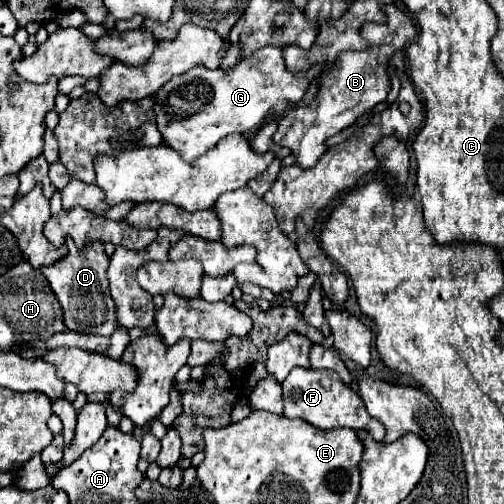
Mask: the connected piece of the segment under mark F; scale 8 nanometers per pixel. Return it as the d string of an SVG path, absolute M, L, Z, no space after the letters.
M295 367L291 375L281 383L283 385L283 415L295 419L303 419L323 431L333 431L335 427L349 427L349 429L367 429L373 425L373 419L365 411L365 405L357 391L345 385L335 371L319 371L319 369L305 369Z

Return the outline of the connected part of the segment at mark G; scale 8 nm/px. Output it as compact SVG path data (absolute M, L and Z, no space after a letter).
M261 47L251 59L241 59L231 69L193 67L167 81L155 95L157 127L163 141L177 149L185 161L195 161L213 149L229 133L247 133L265 123L271 113L283 113L303 99L311 79L321 73L321 65L291 73L283 61L281 47Z

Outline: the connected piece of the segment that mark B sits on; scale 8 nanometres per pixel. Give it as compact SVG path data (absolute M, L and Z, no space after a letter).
M381 3L387 23L363 23L361 37L369 41L369 47L363 51L341 51L337 59L327 65L327 71L321 77L317 97L309 105L295 107L287 111L275 133L275 143L281 147L289 147L297 155L297 163L301 167L313 167L317 159L325 153L325 139L353 125L367 109L385 101L391 83L387 77L387 61L395 49L405 47L417 35L411 19L393 3Z

